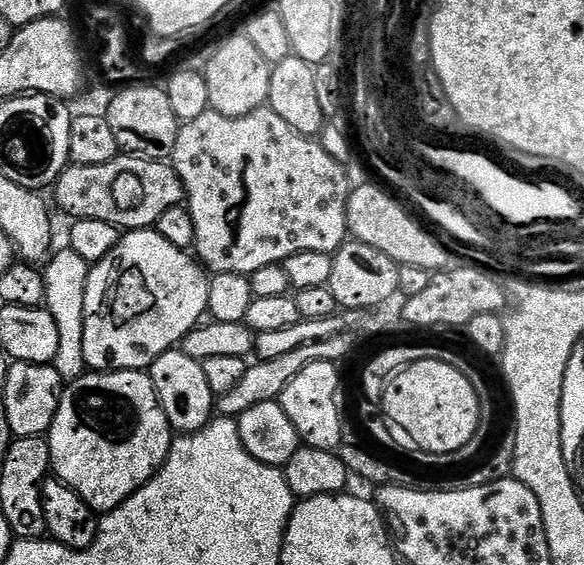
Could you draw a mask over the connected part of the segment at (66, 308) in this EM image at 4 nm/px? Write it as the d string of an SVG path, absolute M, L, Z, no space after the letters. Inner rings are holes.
M68 246L59 250L50 257L43 270L45 276L43 306L51 312L56 326L59 327L59 352L55 352L55 360L51 365L59 372L62 383L68 384L74 382L76 378L82 378L87 372L83 356L83 324L85 323L87 280L91 266Z

